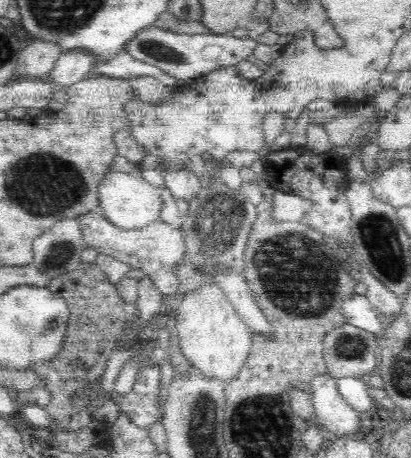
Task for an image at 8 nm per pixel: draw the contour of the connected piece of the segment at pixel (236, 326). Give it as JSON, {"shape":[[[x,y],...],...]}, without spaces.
{"shape":[[[205,282],[201,288],[181,295],[182,302],[174,315],[181,352],[192,370],[201,370],[203,376],[223,382],[233,380],[241,372],[251,350],[251,330],[225,298],[220,286]]]}

